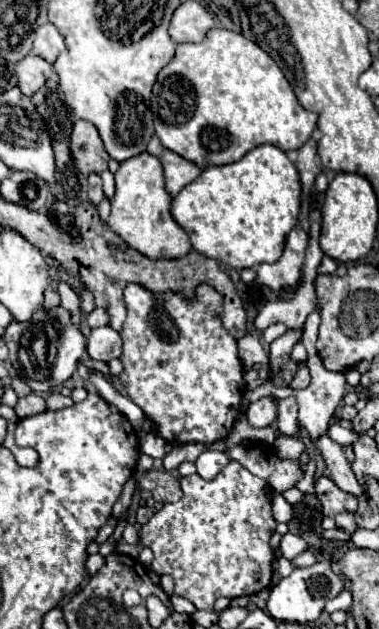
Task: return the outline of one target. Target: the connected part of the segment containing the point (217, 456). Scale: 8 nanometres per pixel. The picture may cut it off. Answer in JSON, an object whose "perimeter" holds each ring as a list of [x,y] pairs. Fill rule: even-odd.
{"perimeter":[[[205,450],[199,454],[199,458],[195,460],[195,466],[197,466],[197,474],[203,478],[203,480],[213,480],[231,460],[227,458],[225,452],[219,452],[219,450]]]}

